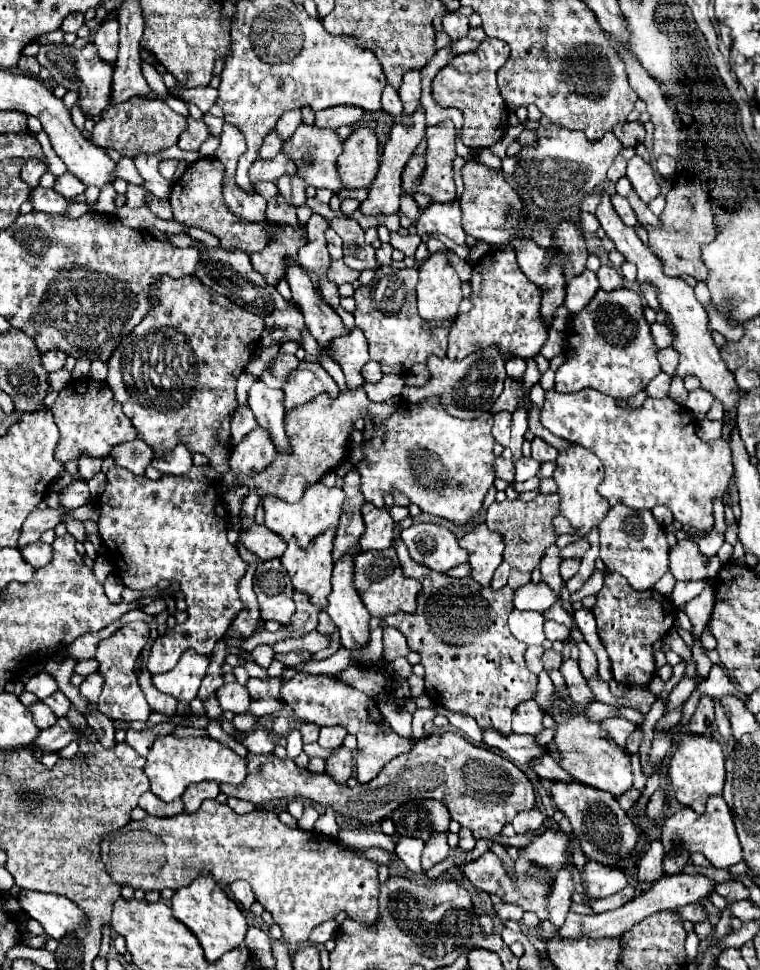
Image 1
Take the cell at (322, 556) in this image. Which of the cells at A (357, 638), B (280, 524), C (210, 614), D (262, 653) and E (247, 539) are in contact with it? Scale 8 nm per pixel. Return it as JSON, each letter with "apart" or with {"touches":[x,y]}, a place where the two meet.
{"A":{"touches":[330,585]},"B":{"touches":[311,540]},"C":"apart","D":"apart","E":{"touches":[285,550]}}

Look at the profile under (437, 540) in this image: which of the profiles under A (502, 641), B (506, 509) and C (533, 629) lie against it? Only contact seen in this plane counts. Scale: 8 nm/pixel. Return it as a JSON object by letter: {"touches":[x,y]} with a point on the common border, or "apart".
{"A":{"touches":[410,555]},"B":"apart","C":"apart"}

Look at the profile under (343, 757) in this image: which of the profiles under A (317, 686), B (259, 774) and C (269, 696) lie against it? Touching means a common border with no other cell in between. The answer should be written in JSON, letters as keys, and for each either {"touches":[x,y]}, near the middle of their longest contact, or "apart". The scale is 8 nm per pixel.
{"A":{"touches":[353,764]},"B":{"touches":[334,779]},"C":"apart"}

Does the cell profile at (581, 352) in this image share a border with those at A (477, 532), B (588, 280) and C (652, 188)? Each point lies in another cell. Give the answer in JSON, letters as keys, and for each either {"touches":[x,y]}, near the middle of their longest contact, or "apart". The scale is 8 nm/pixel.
{"A":"apart","B":{"touches":[588,303]},"C":"apart"}

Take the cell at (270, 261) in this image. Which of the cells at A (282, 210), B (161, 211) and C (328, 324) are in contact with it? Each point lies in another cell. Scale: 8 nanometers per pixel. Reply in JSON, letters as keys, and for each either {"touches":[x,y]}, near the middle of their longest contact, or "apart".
{"A":{"touches":[292,226]},"B":"apart","C":{"touches":[286,264]}}

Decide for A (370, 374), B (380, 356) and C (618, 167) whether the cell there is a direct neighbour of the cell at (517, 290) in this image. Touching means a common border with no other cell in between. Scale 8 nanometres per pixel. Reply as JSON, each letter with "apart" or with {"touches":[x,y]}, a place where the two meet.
{"A":"apart","B":{"touches":[447,340]},"C":"apart"}

